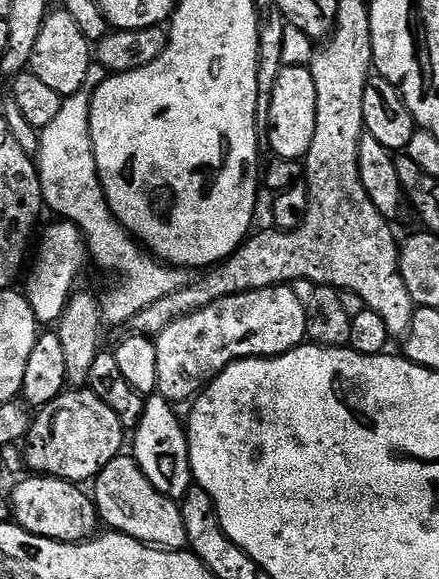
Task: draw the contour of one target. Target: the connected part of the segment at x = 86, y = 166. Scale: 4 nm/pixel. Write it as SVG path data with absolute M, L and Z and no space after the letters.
M97 61L91 62L84 85L76 93L65 96L52 123L39 134L36 166L40 177L42 201L47 212L55 211L59 220L72 223L82 232L89 258L118 278L114 292L101 300L102 322L107 328L133 324L136 313L144 313L148 305L156 305L160 297L168 297L184 289L192 281L189 270L169 266L157 259L123 227L112 213L98 176L96 153L92 149L90 106L94 91L108 72Z

